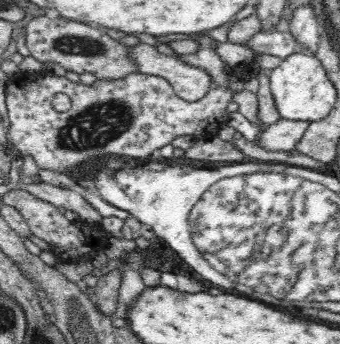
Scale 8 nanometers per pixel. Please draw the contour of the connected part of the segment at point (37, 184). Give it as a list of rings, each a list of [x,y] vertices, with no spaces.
[[[30,179],[25,182],[20,180],[20,186],[18,187],[44,201],[52,203],[56,207],[76,211],[79,215],[79,220],[96,225],[100,225],[102,221],[102,216],[100,216],[98,210],[94,206],[90,206],[88,201],[76,189],[62,188],[54,184],[45,183],[42,180],[32,181]]]

